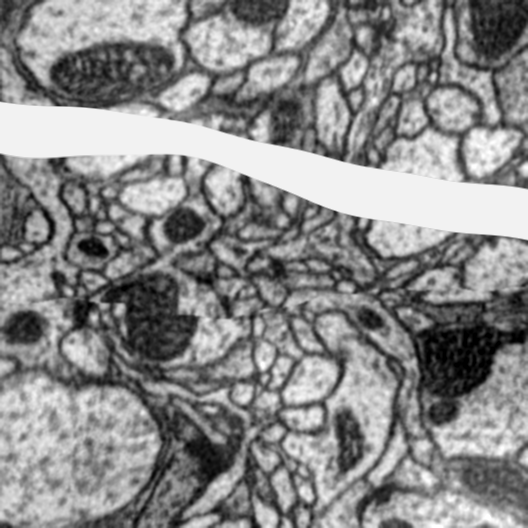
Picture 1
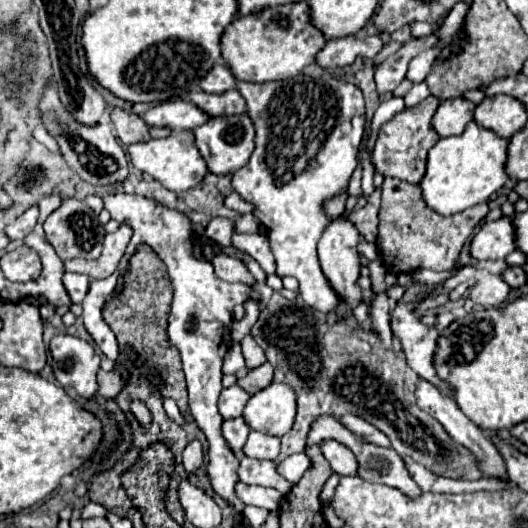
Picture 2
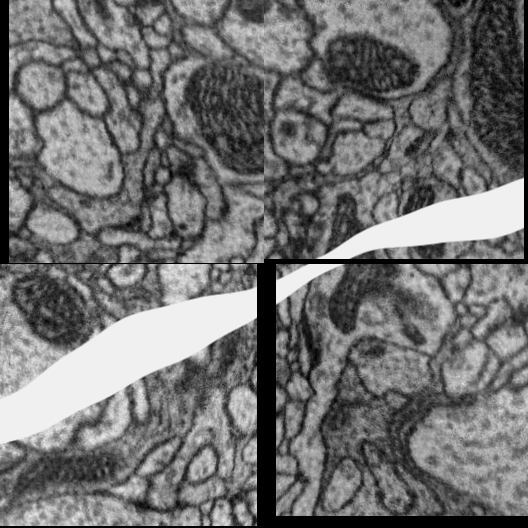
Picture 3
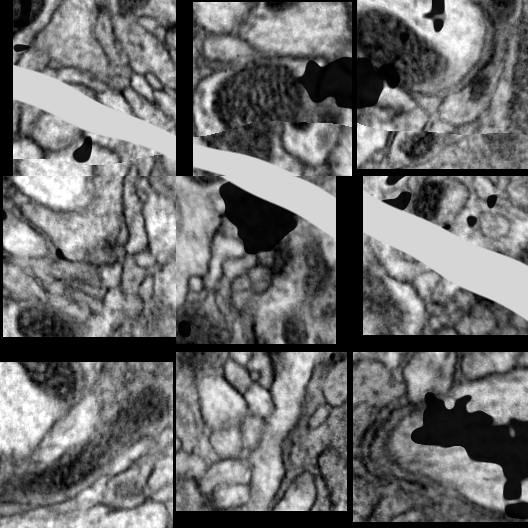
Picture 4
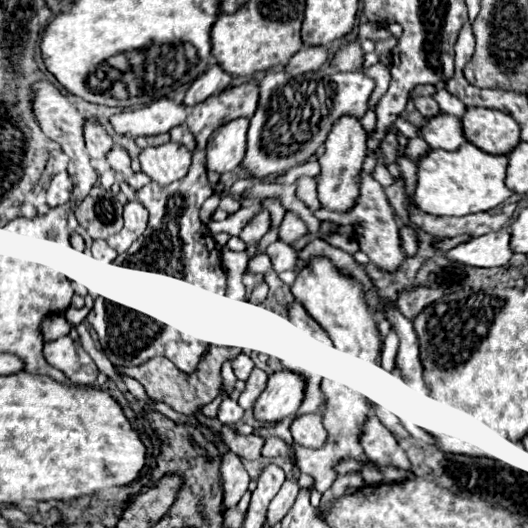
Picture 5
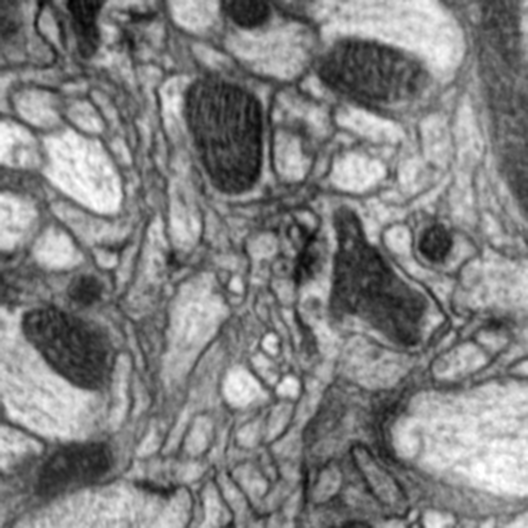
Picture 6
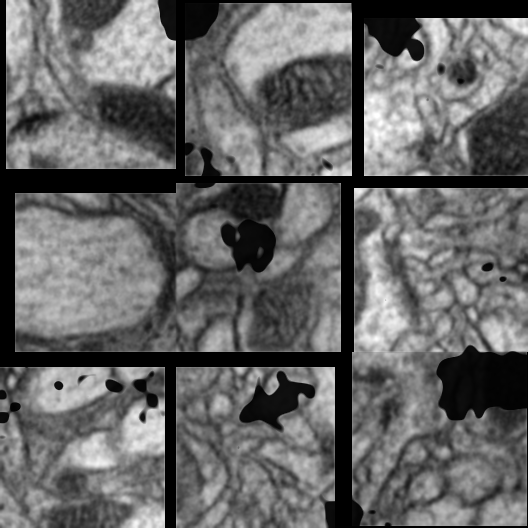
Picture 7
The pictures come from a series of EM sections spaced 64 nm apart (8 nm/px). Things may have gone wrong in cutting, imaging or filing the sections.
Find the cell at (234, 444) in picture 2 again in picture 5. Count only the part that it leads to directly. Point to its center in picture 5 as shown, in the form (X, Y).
(248, 448)

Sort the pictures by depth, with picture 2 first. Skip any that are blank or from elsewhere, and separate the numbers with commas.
2, 4, 3, 6, 5, 7, 1

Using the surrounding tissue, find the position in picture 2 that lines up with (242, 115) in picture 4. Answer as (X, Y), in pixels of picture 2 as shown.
(313, 126)

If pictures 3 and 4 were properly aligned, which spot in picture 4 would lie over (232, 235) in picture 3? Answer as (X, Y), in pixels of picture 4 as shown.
(188, 250)

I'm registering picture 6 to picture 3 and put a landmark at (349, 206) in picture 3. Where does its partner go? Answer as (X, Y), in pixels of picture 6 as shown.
(355, 226)

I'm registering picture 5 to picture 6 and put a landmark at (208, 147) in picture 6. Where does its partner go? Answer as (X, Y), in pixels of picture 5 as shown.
(314, 123)

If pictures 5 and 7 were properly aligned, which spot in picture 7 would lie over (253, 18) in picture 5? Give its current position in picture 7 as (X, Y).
(228, 215)

